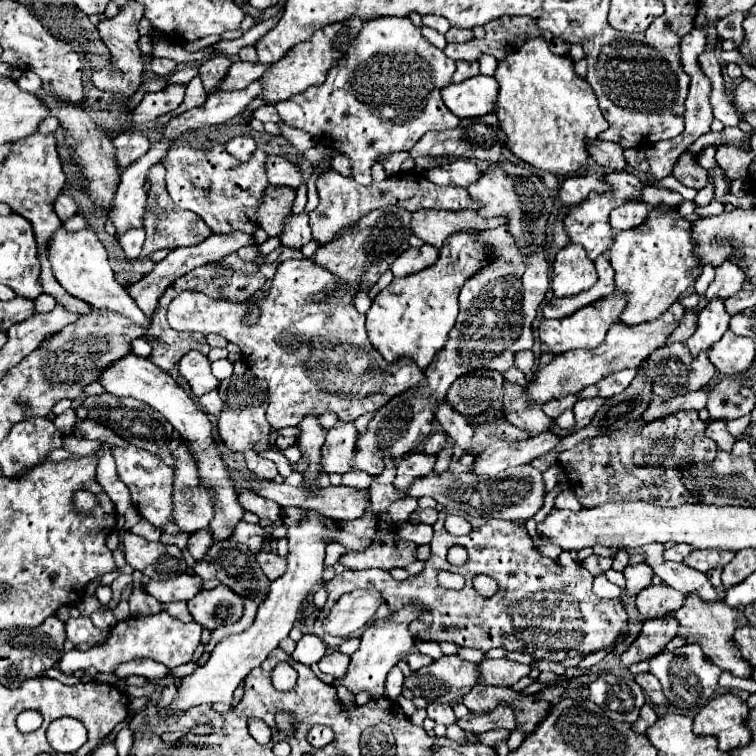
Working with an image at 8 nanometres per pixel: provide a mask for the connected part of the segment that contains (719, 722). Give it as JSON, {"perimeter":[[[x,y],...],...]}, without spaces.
{"perimeter":[[[734,694],[710,700],[696,716],[692,732],[698,736],[716,736],[718,748],[730,752],[750,742],[750,730],[744,726],[748,704]]]}

